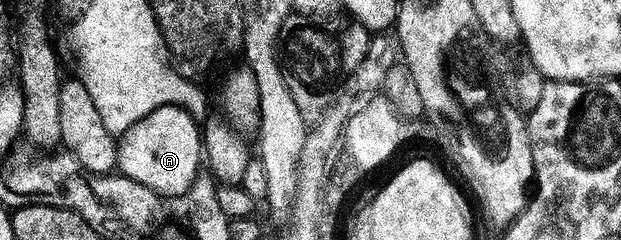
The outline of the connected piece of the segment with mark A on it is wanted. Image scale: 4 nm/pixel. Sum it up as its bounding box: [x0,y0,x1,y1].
[118,108,206,198]

